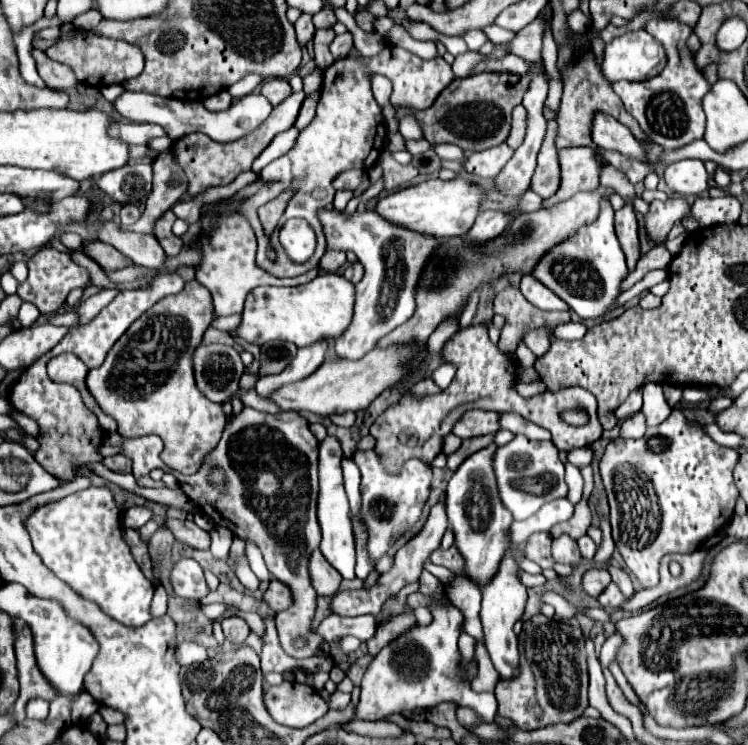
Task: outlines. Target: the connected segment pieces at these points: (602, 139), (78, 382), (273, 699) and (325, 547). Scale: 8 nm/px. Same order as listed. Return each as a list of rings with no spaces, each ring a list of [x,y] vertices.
[[[604,113],[594,115],[592,141],[596,147],[618,151],[622,155],[630,155],[640,161],[646,161],[644,151],[642,151],[640,143],[636,141],[636,137],[630,133],[630,129],[626,125],[622,125],[620,121],[612,119],[610,115],[604,115]]]
[[[62,353],[58,357],[52,357],[48,363],[50,379],[76,385],[82,399],[88,399],[90,395],[90,391],[86,389],[86,373],[88,373],[88,367],[82,363],[82,359],[78,359],[72,353]]]
[[[296,681],[270,685],[264,693],[264,705],[276,723],[294,729],[312,725],[328,711],[328,705],[320,693],[316,693],[310,685]]]
[[[326,437],[320,443],[320,495],[318,495],[318,523],[322,529],[320,551],[326,561],[342,575],[342,579],[354,579],[354,565],[356,565],[356,547],[354,547],[354,533],[350,523],[350,509],[348,497],[342,483],[342,449],[336,437]]]

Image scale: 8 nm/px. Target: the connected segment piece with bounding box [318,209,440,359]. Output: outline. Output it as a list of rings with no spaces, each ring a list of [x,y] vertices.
[[[320,209],[318,217],[324,225],[328,249],[354,251],[358,261],[364,265],[363,278],[355,285],[354,319],[348,331],[344,331],[340,339],[336,339],[338,357],[360,359],[374,349],[378,339],[382,339],[414,315],[414,295],[416,283],[420,281],[420,271],[424,269],[424,263],[428,263],[428,255],[436,251],[436,243],[440,243],[440,239],[394,225],[374,211],[354,213],[346,219],[344,213]]]

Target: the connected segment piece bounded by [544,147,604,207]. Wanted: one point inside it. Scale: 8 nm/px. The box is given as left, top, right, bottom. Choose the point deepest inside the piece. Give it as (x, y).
(580, 166)

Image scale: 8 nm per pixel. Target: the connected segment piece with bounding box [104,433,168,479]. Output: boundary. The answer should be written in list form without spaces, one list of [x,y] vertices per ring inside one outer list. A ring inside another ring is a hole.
[[[108,433],[106,437],[108,437],[104,441],[106,445],[120,445],[122,453],[132,459],[136,479],[146,477],[156,467],[168,469],[168,465],[160,459],[160,453],[164,449],[160,437],[148,435],[148,437],[138,437],[138,439],[124,439],[118,433]]]

